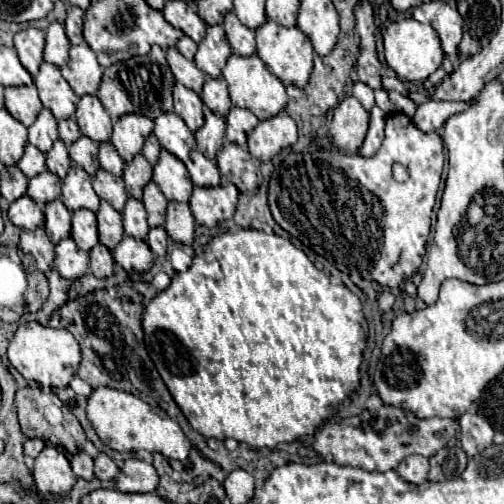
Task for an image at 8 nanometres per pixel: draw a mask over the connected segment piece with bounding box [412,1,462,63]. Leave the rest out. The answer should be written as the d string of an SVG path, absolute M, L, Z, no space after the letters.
M428 1L414 7L412 17L420 23L428 23L436 29L442 41L444 53L456 63L458 61L458 43L462 39L462 17L460 13L444 1Z

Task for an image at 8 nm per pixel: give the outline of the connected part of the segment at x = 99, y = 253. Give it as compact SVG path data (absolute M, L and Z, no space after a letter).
M100 243L90 251L90 271L94 277L100 277L100 279L114 275L114 257Z

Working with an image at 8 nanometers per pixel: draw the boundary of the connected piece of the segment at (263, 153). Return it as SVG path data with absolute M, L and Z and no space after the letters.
M284 111L272 119L262 121L250 135L248 135L248 149L252 157L260 161L270 161L278 155L284 147L294 145L298 141L298 129L290 115Z

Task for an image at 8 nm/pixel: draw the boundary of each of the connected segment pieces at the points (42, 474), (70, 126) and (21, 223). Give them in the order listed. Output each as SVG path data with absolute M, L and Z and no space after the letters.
M44 447L42 453L36 457L34 463L34 483L38 493L54 493L54 495L66 495L74 483L76 477L72 473L70 461L66 455L54 447Z
M74 117L70 119L64 119L64 121L58 121L58 131L60 131L60 139L70 147L82 133L80 133L80 127L76 123Z
M28 195L20 197L20 201L14 201L10 205L8 217L20 229L38 229L44 225L42 209Z

